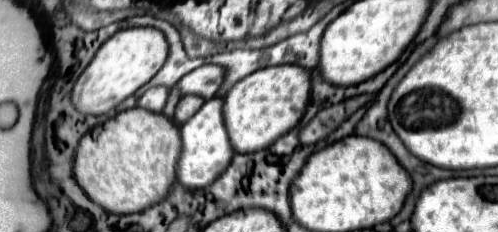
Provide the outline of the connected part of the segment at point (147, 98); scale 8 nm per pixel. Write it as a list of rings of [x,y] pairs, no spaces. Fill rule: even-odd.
[[[151,87],[151,89],[147,89],[147,91],[139,97],[137,107],[147,109],[147,111],[153,111],[153,113],[161,113],[161,109],[165,107],[167,95],[169,95],[169,89],[167,89],[167,87]]]

